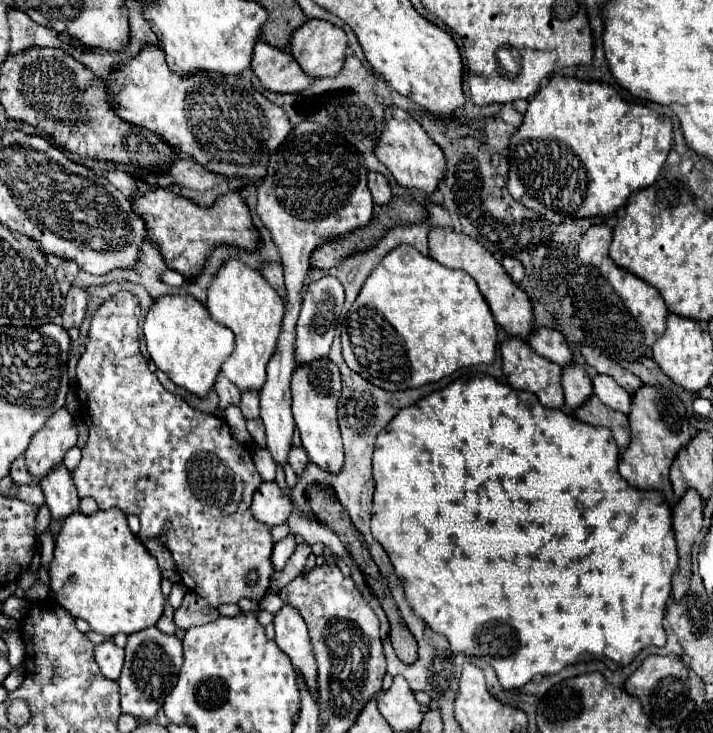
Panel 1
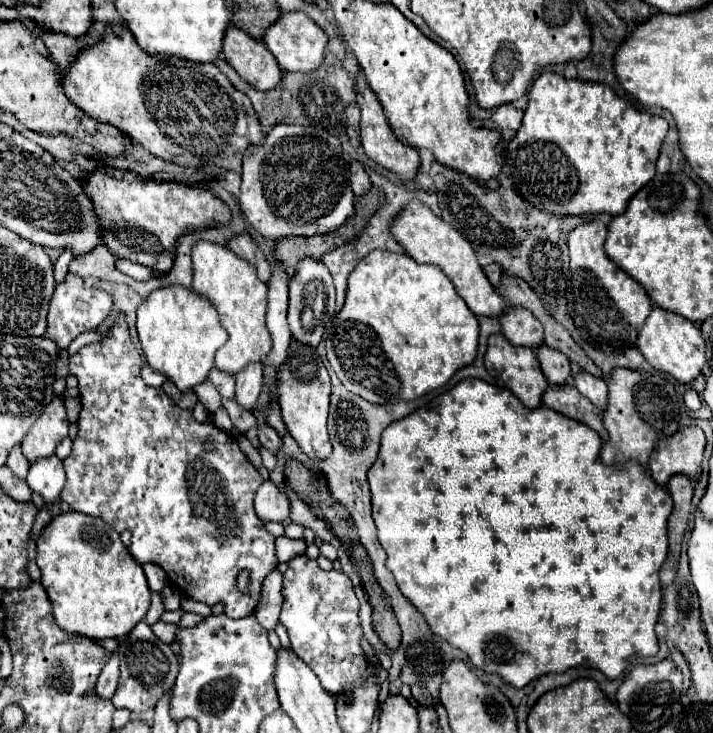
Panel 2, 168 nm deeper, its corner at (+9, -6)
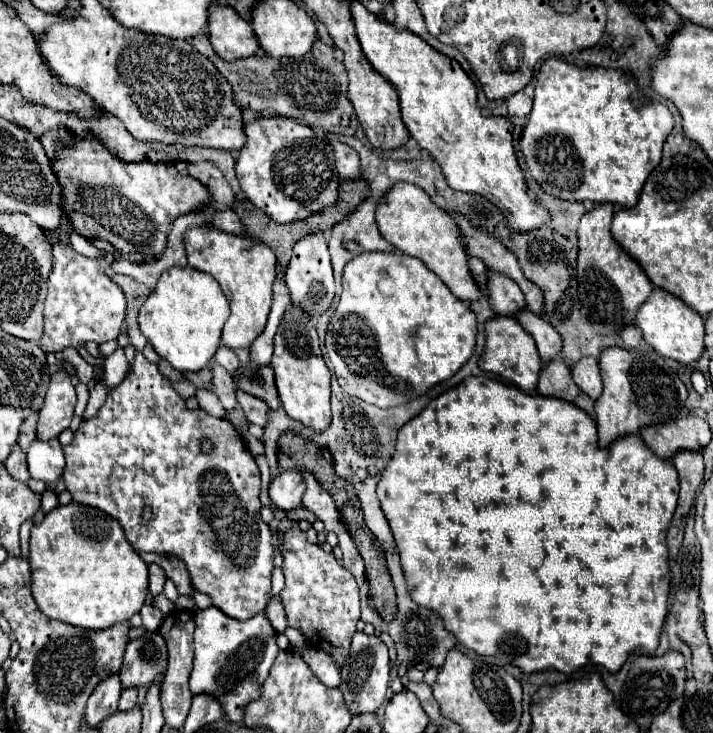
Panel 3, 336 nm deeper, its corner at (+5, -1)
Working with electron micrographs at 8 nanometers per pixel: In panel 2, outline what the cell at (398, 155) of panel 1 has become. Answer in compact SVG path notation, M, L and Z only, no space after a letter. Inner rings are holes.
M358 77L356 79L356 91L358 91L358 105L362 109L362 119L360 119L360 137L362 137L362 147L366 151L366 155L376 161L380 167L392 171L394 175L398 175L400 181L414 181L420 169L420 155L418 149L412 145L402 143L400 139L396 139L384 111L382 111L382 103L376 99L374 91L368 87L368 83Z

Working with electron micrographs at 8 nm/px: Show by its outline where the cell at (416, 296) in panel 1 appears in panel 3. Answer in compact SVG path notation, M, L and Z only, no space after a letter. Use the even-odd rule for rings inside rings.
M364 252L344 266L342 296L326 332L326 352L340 388L378 408L408 404L434 384L454 376L472 356L476 344L476 314L420 260L406 254Z

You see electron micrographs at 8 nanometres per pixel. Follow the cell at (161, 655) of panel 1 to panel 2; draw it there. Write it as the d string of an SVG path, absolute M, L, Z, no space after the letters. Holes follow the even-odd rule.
M142 621L134 627L134 631L120 643L120 683L112 697L116 709L128 709L132 713L144 713L154 709L156 703L164 697L164 693L174 685L178 675L178 657L170 649L170 645L162 643L152 629Z

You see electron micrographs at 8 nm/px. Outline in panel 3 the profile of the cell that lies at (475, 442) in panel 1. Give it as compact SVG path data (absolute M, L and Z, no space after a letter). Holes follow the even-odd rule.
M468 376L460 386L432 400L416 418L398 430L396 452L380 478L378 498L394 534L412 600L438 612L446 630L452 630L460 644L476 654L506 658L524 674L548 668L572 674L586 662L600 664L616 674L630 652L642 650L654 654L658 648L668 612L670 568L666 532L678 502L678 474L672 462L660 462L648 450L646 442L640 442L638 434L636 438L620 438L620 442L600 448L594 420L578 406L572 406L572 402L526 394L516 386L506 386L486 376Z

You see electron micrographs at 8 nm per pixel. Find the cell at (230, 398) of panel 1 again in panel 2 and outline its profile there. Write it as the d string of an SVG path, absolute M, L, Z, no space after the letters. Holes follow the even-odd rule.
M212 369L210 371L210 375L208 375L208 379L214 383L214 387L218 389L218 393L226 399L230 399L230 397L234 397L234 377L230 377L230 375L224 375L224 373L220 373L218 369Z

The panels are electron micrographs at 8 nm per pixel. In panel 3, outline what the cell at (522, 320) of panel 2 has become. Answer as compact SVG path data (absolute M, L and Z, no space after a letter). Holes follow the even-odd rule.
M488 270L488 300L496 314L506 316L516 316L526 306L518 284L504 274L494 274L492 270Z

